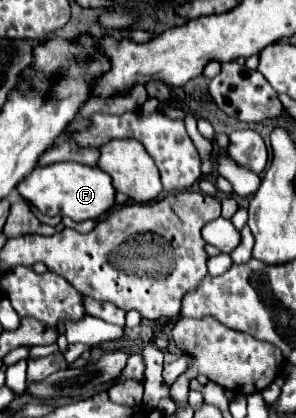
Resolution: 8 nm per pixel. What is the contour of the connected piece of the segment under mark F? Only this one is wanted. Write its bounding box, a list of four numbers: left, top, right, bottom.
[16,162,114,222]

